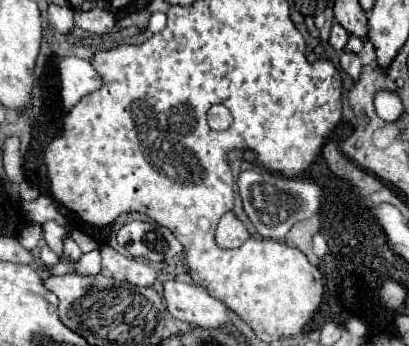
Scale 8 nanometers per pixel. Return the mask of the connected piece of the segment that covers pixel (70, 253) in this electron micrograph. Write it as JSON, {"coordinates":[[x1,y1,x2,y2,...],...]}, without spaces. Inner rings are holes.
{"coordinates":[[63,239,64,254,71,260,76,261,81,258,83,252,73,239]]}

